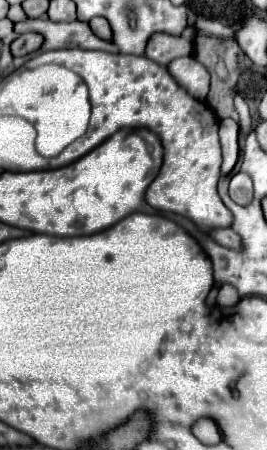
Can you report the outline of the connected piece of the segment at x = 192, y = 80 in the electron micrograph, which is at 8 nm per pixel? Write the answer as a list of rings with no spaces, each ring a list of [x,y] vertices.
[[[186,56],[186,58],[176,58],[168,64],[170,74],[186,88],[186,92],[194,94],[198,100],[206,100],[208,86],[210,86],[210,74],[202,64],[198,64],[196,58]]]

